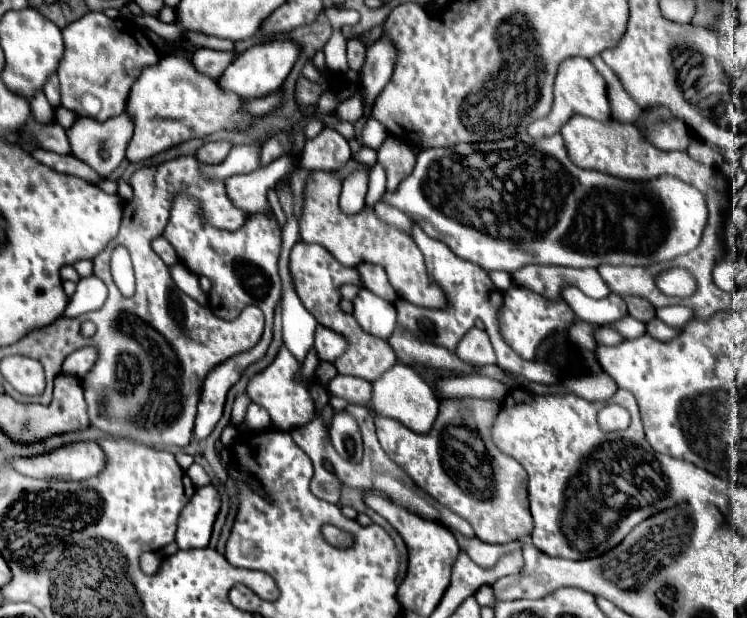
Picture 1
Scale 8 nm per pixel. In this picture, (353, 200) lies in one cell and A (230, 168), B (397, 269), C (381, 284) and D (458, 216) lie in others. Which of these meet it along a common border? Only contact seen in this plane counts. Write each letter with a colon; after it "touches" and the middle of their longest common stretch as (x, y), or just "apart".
A: apart
B: touches (340, 206)
C: apart
D: apart

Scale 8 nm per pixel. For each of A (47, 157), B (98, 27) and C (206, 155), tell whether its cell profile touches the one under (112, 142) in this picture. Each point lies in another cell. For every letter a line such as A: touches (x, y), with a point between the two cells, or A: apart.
A: touches (87, 164)
B: touches (110, 117)
C: apart

